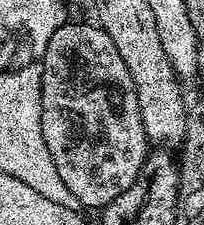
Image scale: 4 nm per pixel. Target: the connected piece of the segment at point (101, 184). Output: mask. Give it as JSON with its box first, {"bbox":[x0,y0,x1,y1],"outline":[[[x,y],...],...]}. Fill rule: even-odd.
{"bbox":[41,21,149,209],"outline":[[[68,21],[49,37],[49,45],[45,45],[41,73],[41,133],[45,133],[49,157],[53,157],[53,165],[57,165],[61,181],[65,181],[65,189],[69,189],[84,208],[102,209],[137,181],[137,173],[141,173],[141,165],[149,154],[149,140],[141,121],[133,77],[129,77],[129,69],[125,61],[121,61],[113,37],[91,23]]]}

